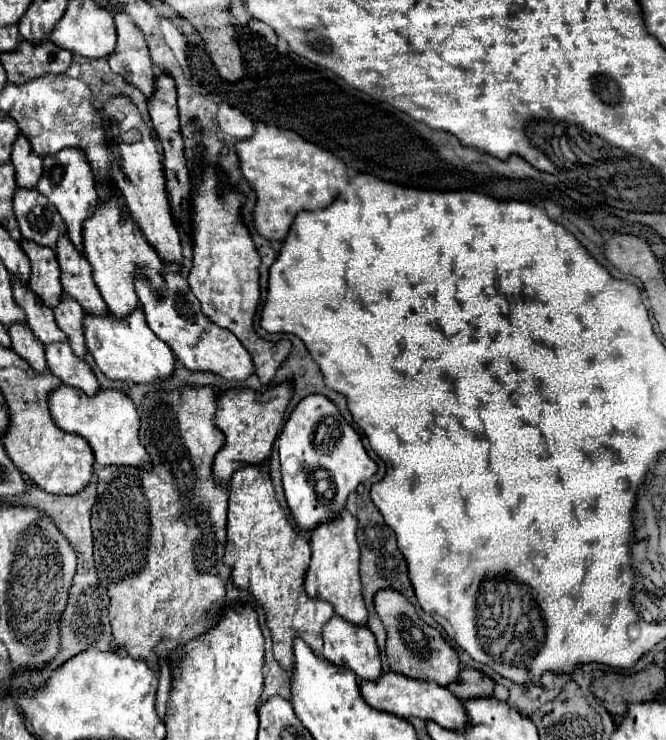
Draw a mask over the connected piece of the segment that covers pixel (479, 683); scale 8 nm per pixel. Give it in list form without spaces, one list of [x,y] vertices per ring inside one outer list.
[[[474,667],[462,669],[458,681],[454,681],[448,689],[462,701],[474,699],[474,697],[494,697],[494,685],[496,681],[482,671],[476,671]]]

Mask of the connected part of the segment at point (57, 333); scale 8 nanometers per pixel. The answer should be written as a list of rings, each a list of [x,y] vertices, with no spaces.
[[[14,281],[12,293],[14,293],[14,299],[18,301],[18,307],[26,313],[28,327],[32,329],[34,337],[38,337],[38,341],[42,345],[68,341],[66,333],[62,329],[58,329],[52,309],[42,305],[42,301],[30,289],[22,289],[22,285],[18,285],[18,281]]]

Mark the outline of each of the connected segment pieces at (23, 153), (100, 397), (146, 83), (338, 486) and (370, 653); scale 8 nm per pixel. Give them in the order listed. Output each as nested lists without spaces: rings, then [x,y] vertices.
[[[18,137],[12,149],[12,163],[16,167],[16,181],[20,189],[36,189],[42,179],[42,159],[32,153],[26,137]]]
[[[60,385],[50,395],[50,413],[52,413],[54,423],[62,431],[76,433],[90,443],[90,447],[96,455],[96,463],[100,467],[122,465],[122,467],[138,467],[138,469],[146,469],[146,471],[152,469],[150,457],[138,441],[140,415],[128,395],[124,395],[120,391],[100,389],[98,395],[88,397],[80,389]]]
[[[124,13],[116,15],[114,21],[118,31],[118,43],[114,53],[108,59],[110,69],[122,75],[128,83],[136,85],[150,99],[154,93],[156,75],[154,75],[154,67],[152,67],[152,59],[144,35]]]
[[[308,395],[296,405],[278,437],[278,451],[288,509],[302,533],[312,533],[318,525],[342,515],[348,495],[378,469],[368,457],[360,435],[324,395]]]
[[[338,615],[324,625],[324,659],[352,669],[362,681],[378,681],[382,675],[380,651],[372,631],[350,625]]]

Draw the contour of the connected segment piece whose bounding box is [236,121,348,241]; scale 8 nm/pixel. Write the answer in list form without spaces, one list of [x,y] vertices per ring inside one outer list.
[[[262,121],[254,125],[252,137],[236,143],[236,155],[244,179],[256,193],[252,209],[254,227],[262,237],[274,241],[284,241],[286,229],[298,211],[316,211],[326,207],[348,181],[346,165],[336,155],[302,139],[290,129],[280,129]]]

